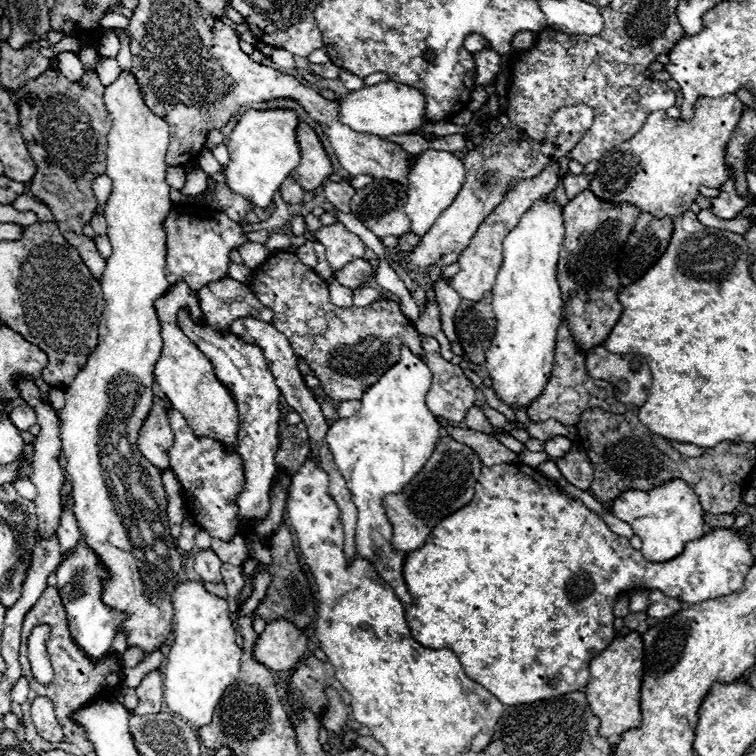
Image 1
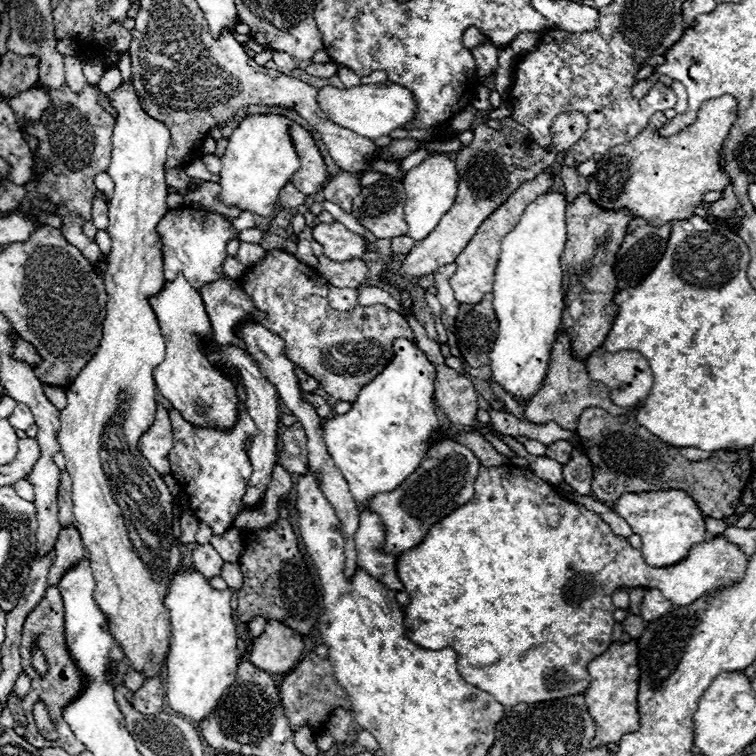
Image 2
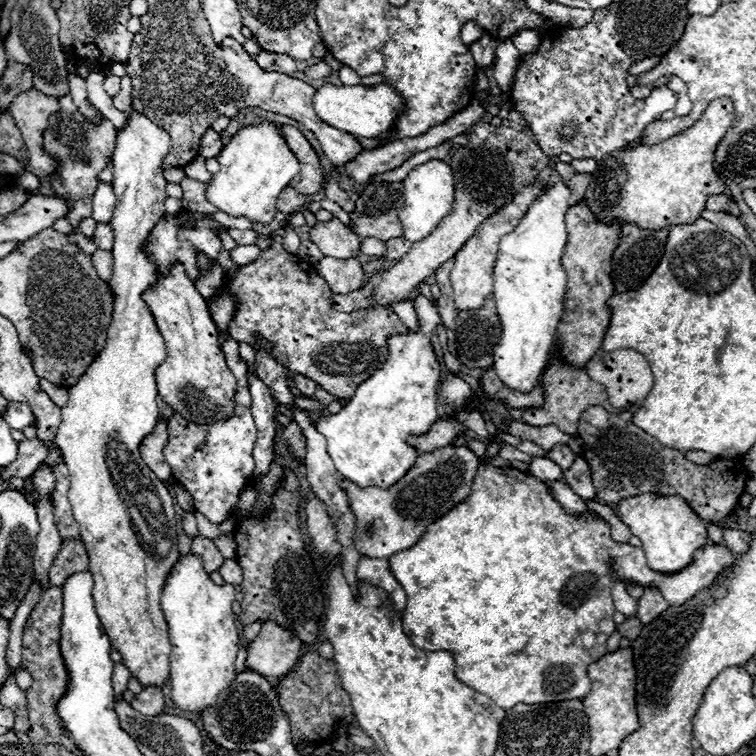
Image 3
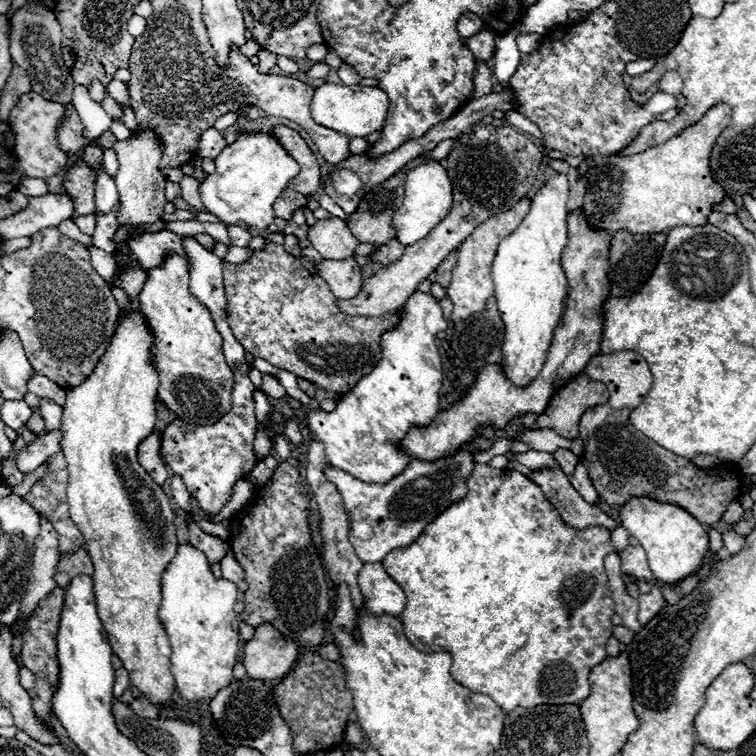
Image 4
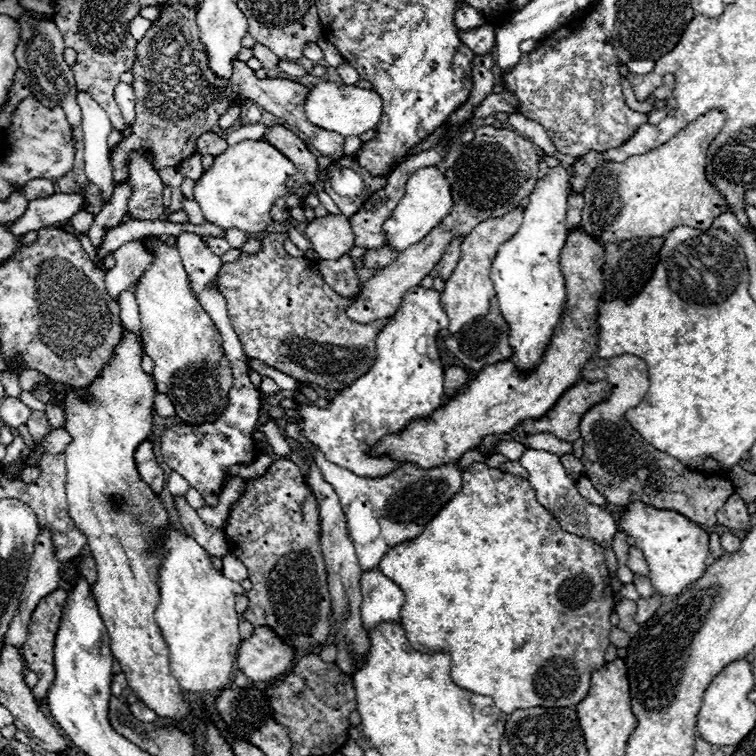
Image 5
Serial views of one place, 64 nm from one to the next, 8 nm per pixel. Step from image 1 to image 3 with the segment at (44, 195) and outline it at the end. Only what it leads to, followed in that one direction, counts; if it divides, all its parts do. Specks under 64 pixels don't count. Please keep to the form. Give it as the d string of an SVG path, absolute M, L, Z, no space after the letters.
M70 94L58 98L58 106L60 110L48 118L48 128L44 130L44 152L48 152L56 160L56 172L52 174L50 188L56 192L56 198L68 200L66 220L74 228L74 232L68 234L68 240L72 240L72 244L84 250L84 254L92 256L98 250L98 246L94 244L92 238L86 238L78 226L84 218L92 216L92 196L98 186L98 174L106 168L112 156L116 144L116 128L104 116L98 126L88 122L88 118L84 118L78 112Z

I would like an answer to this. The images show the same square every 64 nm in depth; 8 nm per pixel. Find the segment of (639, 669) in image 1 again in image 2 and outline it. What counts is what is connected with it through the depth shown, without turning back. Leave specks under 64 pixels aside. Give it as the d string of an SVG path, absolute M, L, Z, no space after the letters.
M612 642L610 648L600 654L600 658L594 658L588 664L590 672L590 686L584 692L588 712L596 720L596 736L592 740L592 746L600 744L618 744L620 738L628 732L634 732L640 728L640 714L638 714L638 642Z

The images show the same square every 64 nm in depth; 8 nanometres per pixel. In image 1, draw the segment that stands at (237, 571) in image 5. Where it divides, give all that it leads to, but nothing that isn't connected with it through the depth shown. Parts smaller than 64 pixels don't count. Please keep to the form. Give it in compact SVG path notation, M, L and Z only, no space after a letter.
M222 564L222 576L224 576L224 584L228 588L228 608L232 612L238 610L238 594L242 592L244 588L244 574L242 574L242 568L238 566L232 566L232 564Z

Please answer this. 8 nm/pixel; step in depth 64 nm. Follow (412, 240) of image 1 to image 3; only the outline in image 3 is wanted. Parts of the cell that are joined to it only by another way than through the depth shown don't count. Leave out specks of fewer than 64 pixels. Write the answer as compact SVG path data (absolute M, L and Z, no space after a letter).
M404 238L388 240L386 246L388 246L388 250L386 250L384 256L386 256L388 260L398 260L398 258L402 258L402 256L412 248L412 244L408 244L408 240L404 240Z

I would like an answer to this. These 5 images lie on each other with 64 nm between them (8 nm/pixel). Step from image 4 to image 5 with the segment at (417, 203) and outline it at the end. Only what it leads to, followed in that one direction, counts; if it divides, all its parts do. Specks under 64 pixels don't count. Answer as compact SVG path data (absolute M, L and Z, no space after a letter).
M420 168L416 170L406 184L406 194L400 200L398 208L394 208L392 216L384 224L384 232L388 236L388 244L394 246L396 250L406 250L408 246L420 242L440 220L452 210L452 194L450 194L450 184L446 176L436 168Z

